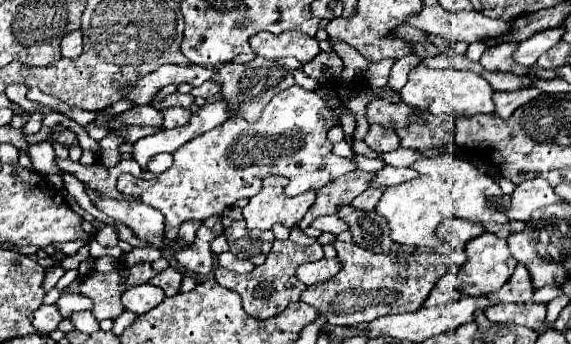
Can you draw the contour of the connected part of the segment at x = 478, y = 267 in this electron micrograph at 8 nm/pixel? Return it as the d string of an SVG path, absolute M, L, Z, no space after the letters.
M484 232L482 236L470 240L466 244L466 256L468 256L466 262L458 268L458 284L456 284L456 290L466 296L498 292L508 282L508 278L512 276L512 272L518 264L518 262L514 262L514 256L510 254L506 240L500 240L498 236L494 236L490 232Z

